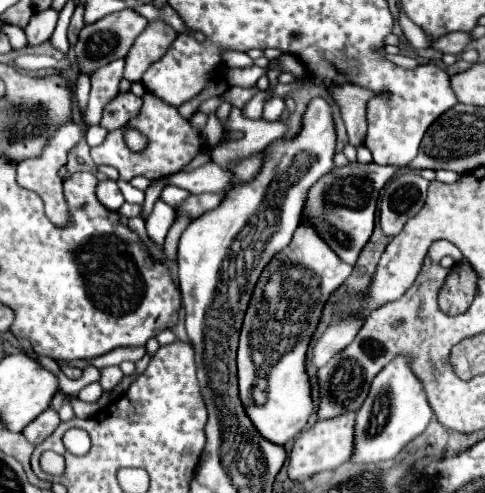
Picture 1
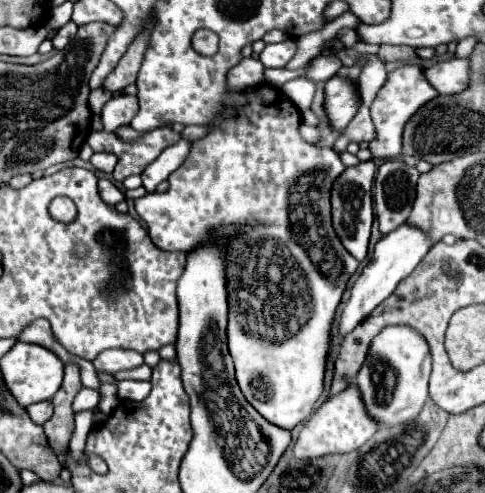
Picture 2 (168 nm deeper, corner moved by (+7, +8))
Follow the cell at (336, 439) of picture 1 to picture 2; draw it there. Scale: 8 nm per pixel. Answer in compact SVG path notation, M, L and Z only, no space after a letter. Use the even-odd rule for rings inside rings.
M355 384L345 388L345 392L339 392L337 396L325 400L317 412L305 422L297 444L293 448L295 458L319 458L325 454L337 454L337 452L353 452L361 448L375 432L379 430L379 424L369 416L365 410L365 404L361 402L361 392Z

